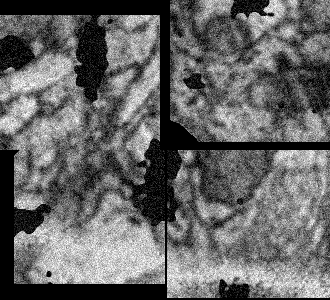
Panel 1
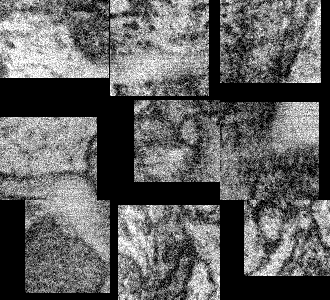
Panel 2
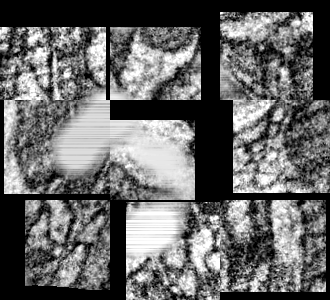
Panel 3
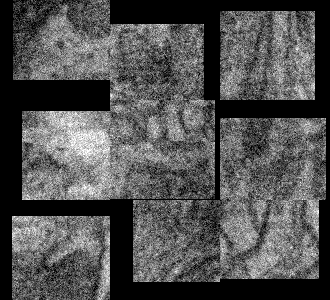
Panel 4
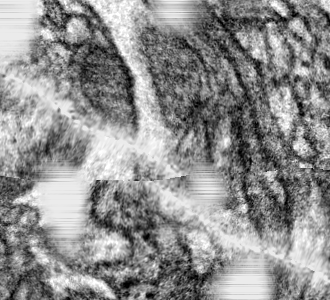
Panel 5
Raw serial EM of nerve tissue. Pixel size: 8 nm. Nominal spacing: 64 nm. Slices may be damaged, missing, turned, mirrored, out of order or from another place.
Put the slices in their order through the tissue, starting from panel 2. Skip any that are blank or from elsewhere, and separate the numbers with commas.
2, 1, 4, 3, 5

